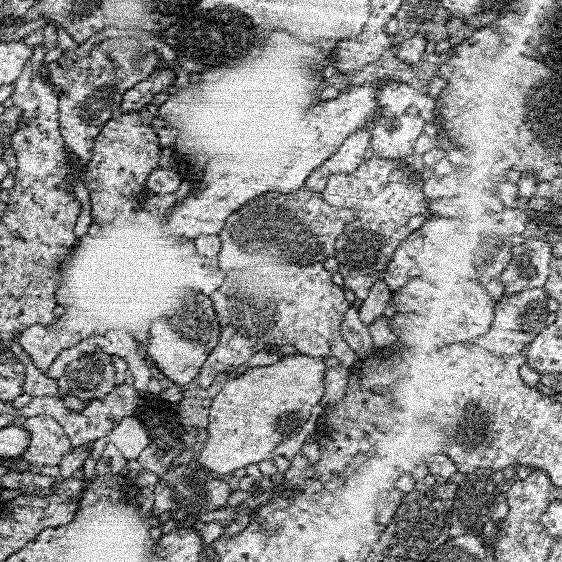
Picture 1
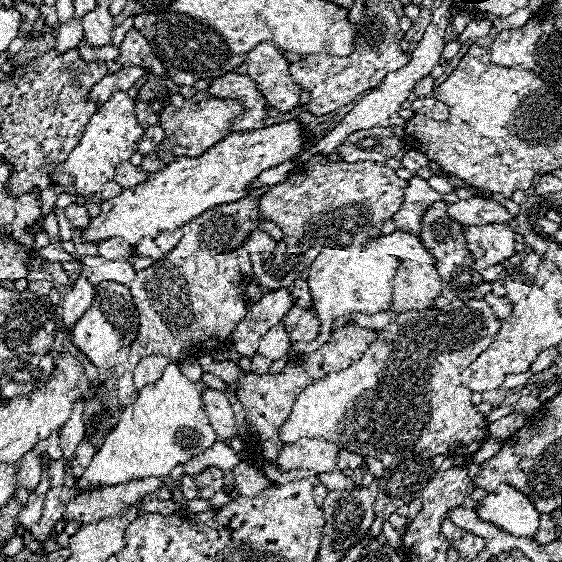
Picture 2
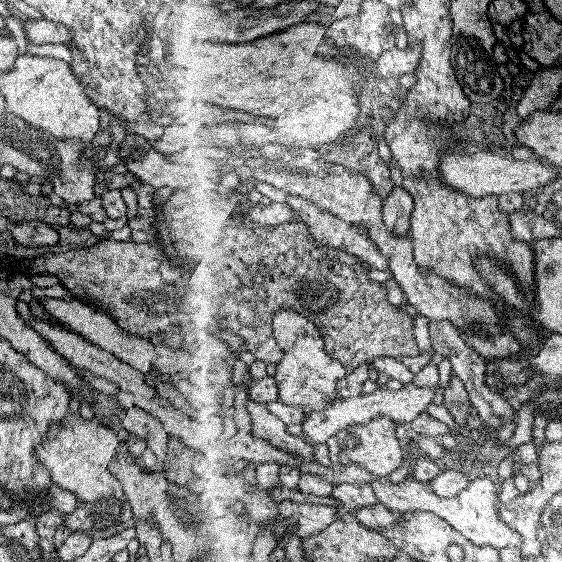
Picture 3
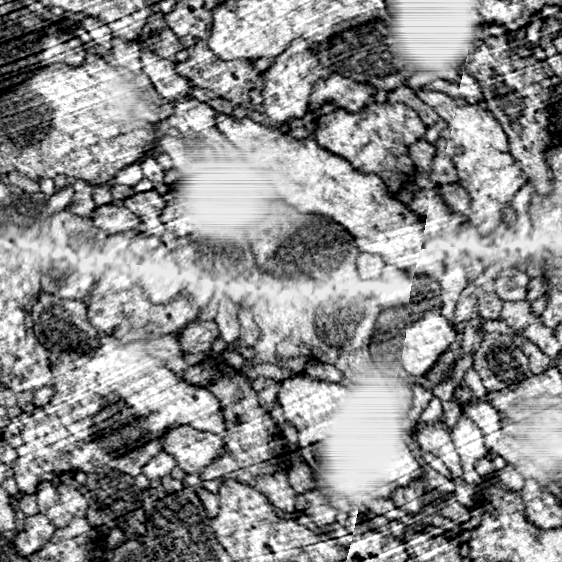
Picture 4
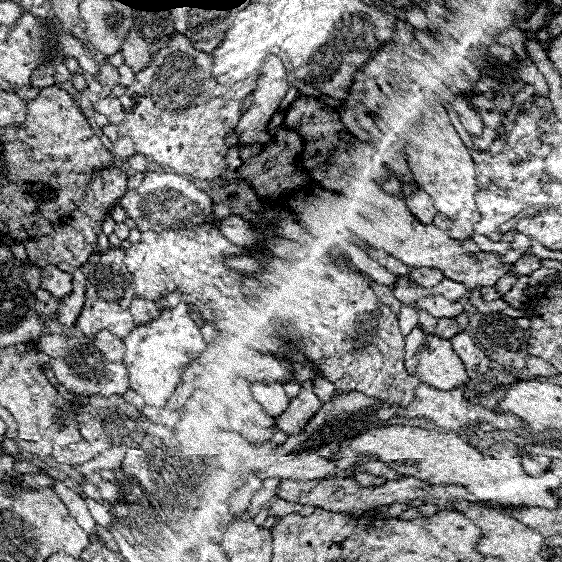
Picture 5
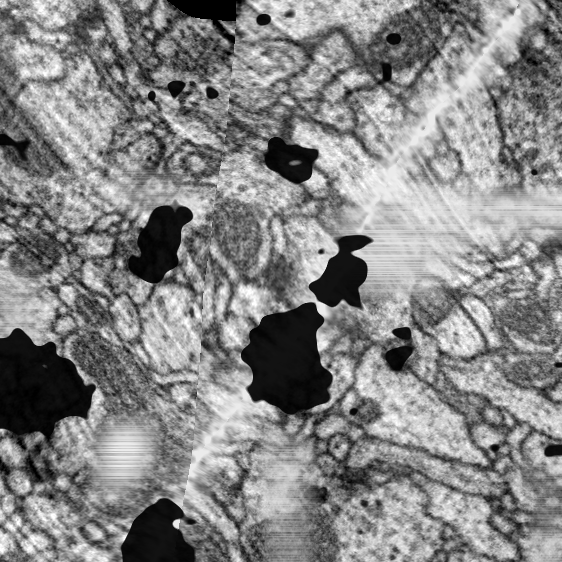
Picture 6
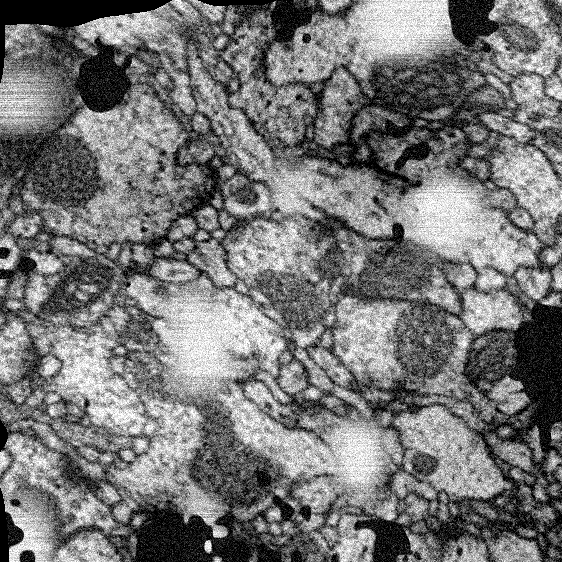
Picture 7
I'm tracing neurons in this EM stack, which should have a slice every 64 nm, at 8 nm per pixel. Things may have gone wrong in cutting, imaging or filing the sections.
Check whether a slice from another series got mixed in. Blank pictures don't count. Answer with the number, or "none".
3

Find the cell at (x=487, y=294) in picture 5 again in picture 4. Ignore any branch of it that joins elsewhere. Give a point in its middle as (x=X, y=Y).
(x=538, y=288)

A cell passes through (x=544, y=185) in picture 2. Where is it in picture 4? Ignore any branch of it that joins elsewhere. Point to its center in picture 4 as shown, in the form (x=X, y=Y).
(x=25, y=183)

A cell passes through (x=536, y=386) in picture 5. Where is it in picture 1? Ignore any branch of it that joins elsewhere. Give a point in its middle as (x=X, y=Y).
(x=9, y=442)

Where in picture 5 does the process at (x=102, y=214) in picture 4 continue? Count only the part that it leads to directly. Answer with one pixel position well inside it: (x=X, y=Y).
(x=60, y=285)

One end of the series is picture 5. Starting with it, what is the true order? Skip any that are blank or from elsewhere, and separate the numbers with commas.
5, 6, 2, 7, 4, 1

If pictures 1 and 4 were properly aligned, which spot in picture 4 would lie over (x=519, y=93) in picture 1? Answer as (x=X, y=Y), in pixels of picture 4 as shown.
(x=54, y=103)

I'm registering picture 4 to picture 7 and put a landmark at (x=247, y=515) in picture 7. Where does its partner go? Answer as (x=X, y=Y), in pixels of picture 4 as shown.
(x=134, y=468)

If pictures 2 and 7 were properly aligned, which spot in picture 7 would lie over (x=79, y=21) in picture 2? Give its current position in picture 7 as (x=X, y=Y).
(x=548, y=80)

